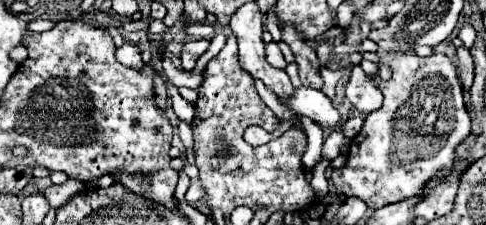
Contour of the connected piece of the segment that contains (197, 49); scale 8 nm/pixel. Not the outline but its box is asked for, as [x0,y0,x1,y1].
[180,41,210,71]

